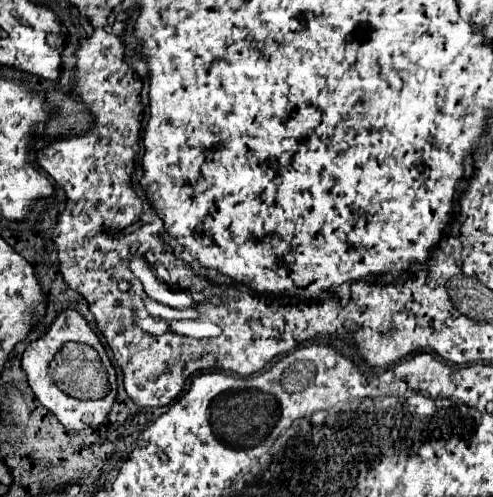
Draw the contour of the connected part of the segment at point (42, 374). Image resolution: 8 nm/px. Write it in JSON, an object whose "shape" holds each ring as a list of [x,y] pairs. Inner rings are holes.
{"shape":[[[72,310],[72,314],[70,314],[70,312],[58,314],[58,318],[54,320],[54,324],[48,328],[48,332],[46,332],[42,338],[38,338],[36,342],[32,342],[32,344],[24,350],[22,368],[24,368],[24,372],[26,372],[26,376],[28,376],[30,388],[34,390],[36,398],[40,400],[40,404],[46,406],[46,408],[60,420],[60,424],[62,424],[64,428],[68,428],[68,430],[84,430],[84,428],[88,428],[88,426],[98,426],[98,424],[104,422],[104,418],[106,418],[108,412],[112,410],[112,404],[114,404],[114,400],[116,400],[116,374],[114,374],[114,368],[112,368],[112,364],[110,364],[110,360],[108,360],[108,356],[106,356],[106,352],[104,352],[104,346],[100,344],[98,336],[92,332],[92,328],[88,326],[88,322],[86,322],[76,310]],[[66,342],[84,342],[84,344],[92,346],[92,348],[100,354],[100,358],[102,358],[108,374],[110,374],[110,384],[112,384],[112,390],[110,390],[108,396],[104,396],[102,400],[78,400],[78,398],[72,398],[72,396],[64,394],[64,392],[54,384],[54,380],[52,380],[52,376],[50,376],[50,372],[48,372],[48,364],[54,360],[56,352],[60,352],[60,348],[62,348]]]}

